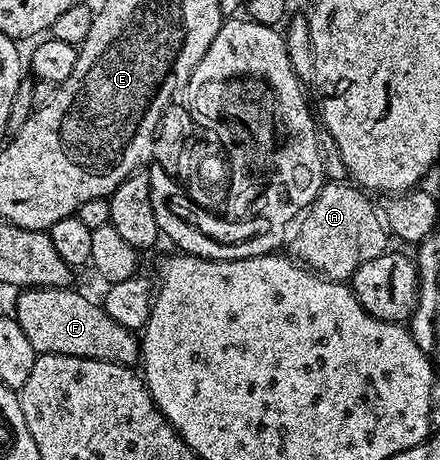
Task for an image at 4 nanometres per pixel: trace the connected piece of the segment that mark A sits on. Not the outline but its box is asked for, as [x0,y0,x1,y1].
[289,182,388,281]

